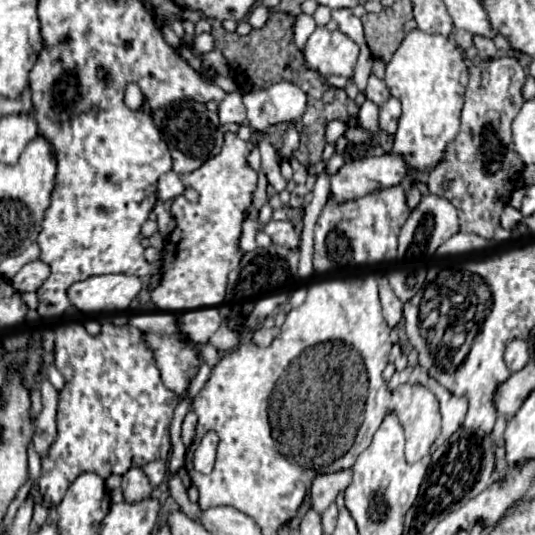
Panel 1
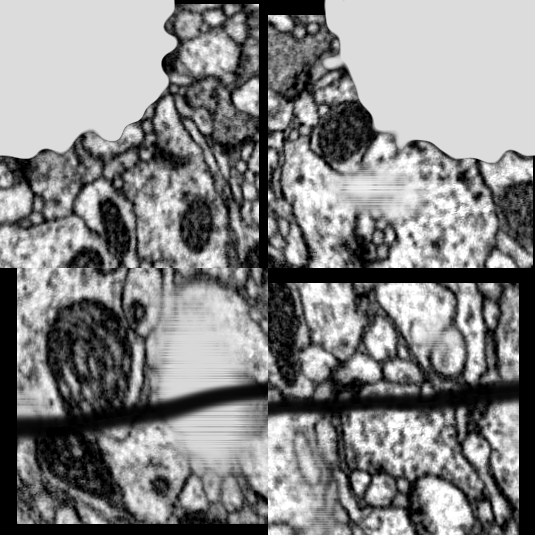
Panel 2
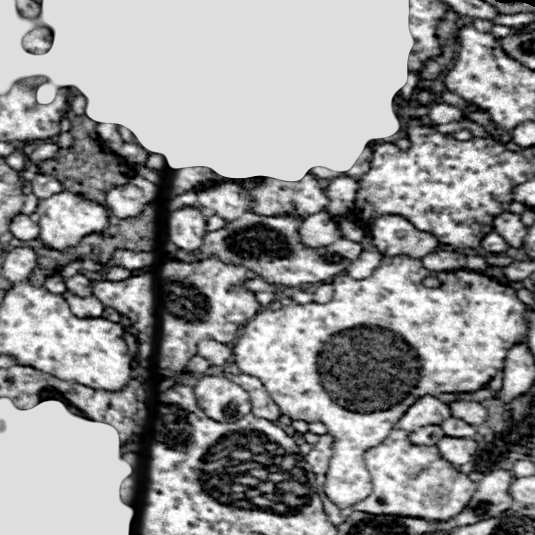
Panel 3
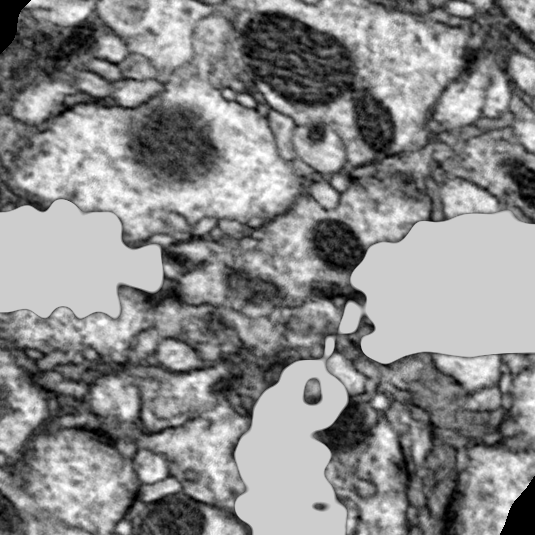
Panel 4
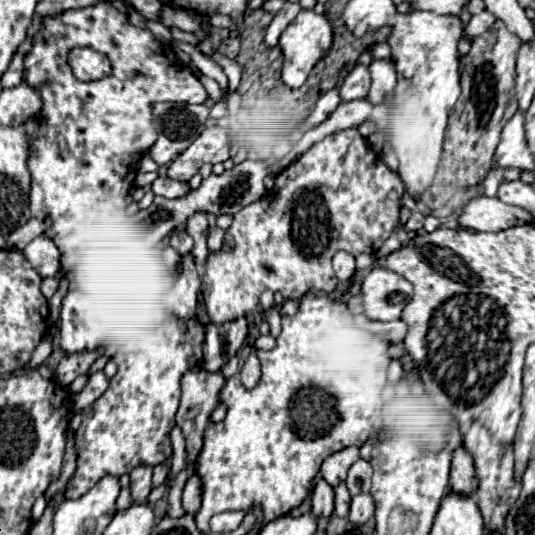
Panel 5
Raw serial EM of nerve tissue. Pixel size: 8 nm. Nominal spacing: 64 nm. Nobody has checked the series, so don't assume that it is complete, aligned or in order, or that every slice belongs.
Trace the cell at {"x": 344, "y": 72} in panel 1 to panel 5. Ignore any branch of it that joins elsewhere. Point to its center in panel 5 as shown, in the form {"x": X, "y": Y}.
{"x": 306, "y": 41}

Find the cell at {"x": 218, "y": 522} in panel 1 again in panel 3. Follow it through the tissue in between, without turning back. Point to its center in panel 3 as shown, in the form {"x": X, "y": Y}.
{"x": 520, "y": 372}

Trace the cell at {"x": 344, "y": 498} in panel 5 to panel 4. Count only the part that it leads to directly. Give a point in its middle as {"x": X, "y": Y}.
{"x": 107, "y": 71}

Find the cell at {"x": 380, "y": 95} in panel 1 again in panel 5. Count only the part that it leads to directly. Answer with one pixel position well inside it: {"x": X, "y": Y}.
{"x": 356, "y": 84}

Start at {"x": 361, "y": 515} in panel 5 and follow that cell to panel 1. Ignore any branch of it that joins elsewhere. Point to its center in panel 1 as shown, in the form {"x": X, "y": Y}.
{"x": 345, "y": 532}

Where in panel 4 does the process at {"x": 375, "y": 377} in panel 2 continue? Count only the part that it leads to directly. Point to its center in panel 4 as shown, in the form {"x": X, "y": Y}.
{"x": 169, "y": 317}

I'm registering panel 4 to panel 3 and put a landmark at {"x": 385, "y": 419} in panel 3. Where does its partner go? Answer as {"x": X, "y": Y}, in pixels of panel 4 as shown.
{"x": 167, "y": 92}

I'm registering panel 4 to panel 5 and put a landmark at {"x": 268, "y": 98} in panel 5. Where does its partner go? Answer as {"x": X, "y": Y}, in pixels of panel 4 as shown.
{"x": 412, "y": 365}

